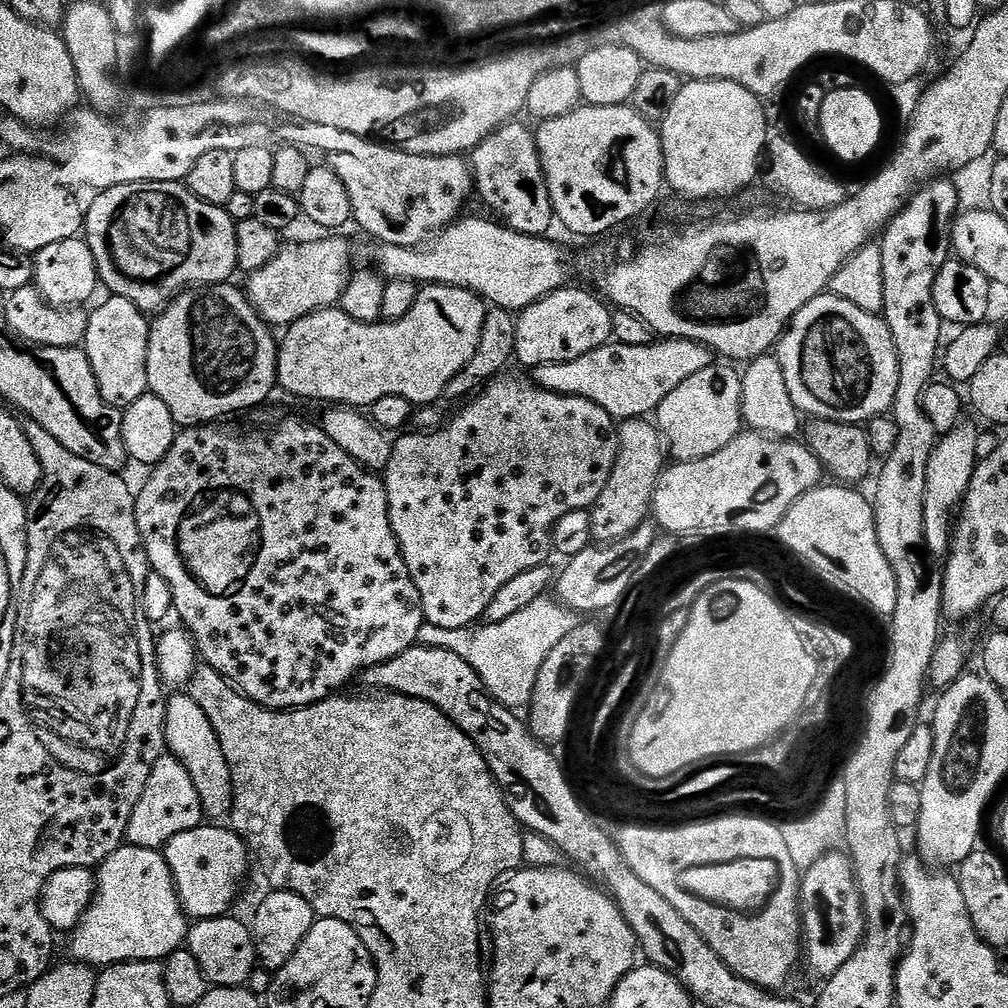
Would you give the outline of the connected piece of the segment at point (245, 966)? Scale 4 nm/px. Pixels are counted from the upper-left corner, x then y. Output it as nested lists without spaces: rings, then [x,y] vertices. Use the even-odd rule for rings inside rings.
[[[232,914],[206,918],[205,920],[195,921],[188,929],[186,941],[186,951],[194,954],[198,967],[213,988],[242,988],[249,983],[248,979],[252,976],[252,971],[257,971],[258,961],[256,959],[256,943],[252,937],[252,929],[247,923],[235,920]]]

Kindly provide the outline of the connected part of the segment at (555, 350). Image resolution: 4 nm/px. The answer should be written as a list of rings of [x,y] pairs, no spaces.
[[[565,286],[551,292],[516,316],[515,359],[521,360],[529,370],[582,358],[582,354],[590,354],[590,350],[598,350],[613,339],[613,309],[599,295],[591,296],[572,287]]]

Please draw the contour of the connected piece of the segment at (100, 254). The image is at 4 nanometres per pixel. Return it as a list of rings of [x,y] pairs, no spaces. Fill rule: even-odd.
[[[128,180],[125,184],[112,184],[109,188],[104,188],[92,200],[92,205],[87,205],[86,215],[82,225],[83,235],[88,241],[90,250],[96,259],[96,274],[101,285],[104,284],[109,289],[111,295],[130,298],[134,306],[145,314],[156,314],[166,308],[181,292],[191,289],[193,286],[211,286],[213,284],[223,284],[233,279],[232,275],[240,268],[238,258],[238,238],[236,237],[237,221],[231,211],[220,204],[215,204],[212,200],[207,200],[204,196],[199,196],[192,188],[187,188],[180,180]],[[108,252],[112,255],[112,264],[120,272],[108,272]]]

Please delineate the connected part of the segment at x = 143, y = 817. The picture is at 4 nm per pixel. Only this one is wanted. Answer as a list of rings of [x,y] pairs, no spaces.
[[[165,754],[157,758],[154,770],[150,770],[150,778],[146,778],[146,790],[142,790],[142,798],[138,798],[134,814],[130,814],[126,840],[134,846],[163,849],[174,834],[201,827],[205,820],[204,807],[198,798],[198,790],[194,790],[194,782],[190,782],[190,774],[186,774],[175,756]]]

